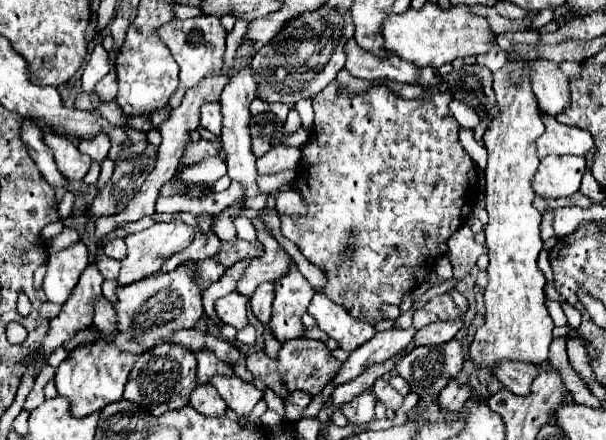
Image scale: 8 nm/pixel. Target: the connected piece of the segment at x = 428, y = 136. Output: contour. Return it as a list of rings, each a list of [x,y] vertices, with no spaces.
[[[433,67],[419,69],[417,71],[417,83],[427,91],[423,99],[401,99],[399,95],[395,95],[385,85],[373,85],[363,93],[353,93],[353,91],[343,91],[337,85],[337,81],[331,81],[313,101],[315,123],[313,123],[307,145],[301,149],[301,161],[299,161],[297,171],[295,171],[295,191],[305,199],[307,213],[305,213],[305,217],[281,215],[283,235],[299,247],[299,251],[303,253],[303,257],[309,263],[317,265],[327,275],[327,285],[321,287],[319,291],[323,295],[327,295],[331,301],[339,301],[339,305],[349,315],[353,315],[359,321],[365,321],[369,325],[377,325],[379,321],[383,321],[383,313],[381,313],[383,305],[401,305],[401,299],[407,293],[411,293],[413,289],[417,289],[427,279],[427,275],[435,269],[435,259],[445,255],[449,235],[453,235],[453,231],[457,231],[463,225],[463,213],[461,211],[463,209],[473,211],[475,201],[479,197],[477,167],[475,167],[473,159],[469,157],[469,153],[459,143],[459,123],[453,119],[453,113],[449,111],[449,103],[453,99],[451,91],[449,89],[439,91],[439,83],[443,83],[443,77]]]

